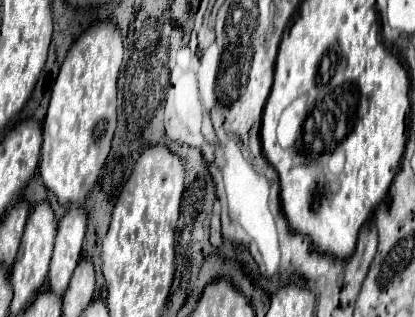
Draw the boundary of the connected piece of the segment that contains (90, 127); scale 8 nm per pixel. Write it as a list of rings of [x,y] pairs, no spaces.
[[[99,22],[71,46],[51,90],[43,122],[39,174],[59,204],[85,202],[111,152],[117,126],[117,76],[123,62],[123,38],[111,22]]]

